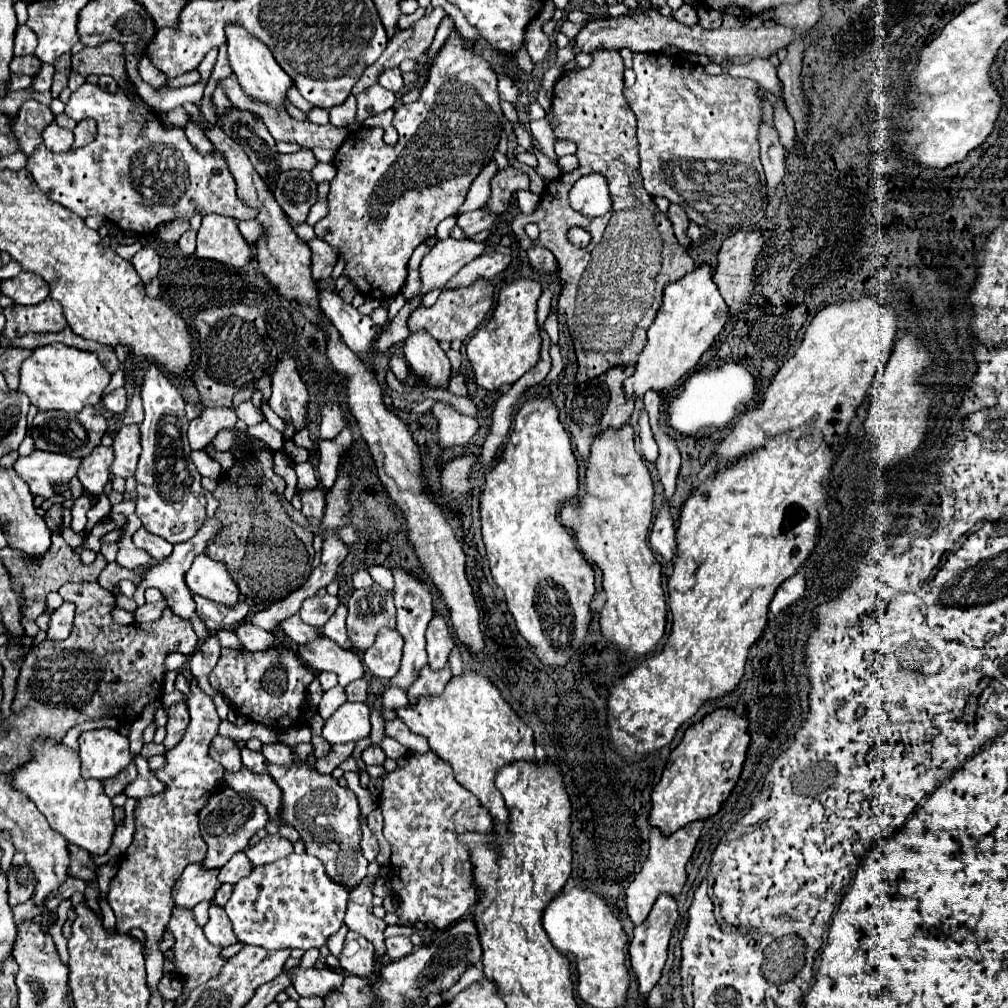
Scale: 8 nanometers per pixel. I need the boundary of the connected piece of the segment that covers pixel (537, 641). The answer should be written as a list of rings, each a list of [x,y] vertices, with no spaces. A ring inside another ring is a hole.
[[[536,396],[536,398],[530,398],[526,400],[514,414],[514,426],[512,426],[512,432],[508,436],[508,442],[504,444],[504,450],[498,458],[498,462],[486,470],[486,484],[480,492],[480,516],[482,516],[482,536],[484,536],[484,544],[486,544],[486,552],[488,552],[488,560],[490,560],[490,570],[492,570],[492,576],[496,580],[496,584],[500,588],[504,588],[504,596],[506,596],[506,602],[508,602],[508,608],[516,620],[516,626],[520,630],[520,634],[530,642],[530,646],[534,648],[534,654],[546,664],[546,666],[564,666],[568,662],[568,658],[572,654],[576,654],[584,642],[584,636],[588,632],[588,624],[592,620],[592,614],[590,614],[590,600],[594,596],[594,570],[592,570],[592,564],[584,558],[584,554],[580,552],[572,532],[568,532],[568,528],[564,528],[558,520],[558,510],[560,510],[560,504],[564,500],[570,500],[578,494],[578,462],[576,462],[576,456],[572,452],[572,444],[570,444],[570,436],[568,432],[564,430],[560,418],[558,418],[558,408],[554,404],[552,398],[546,398],[546,396]]]

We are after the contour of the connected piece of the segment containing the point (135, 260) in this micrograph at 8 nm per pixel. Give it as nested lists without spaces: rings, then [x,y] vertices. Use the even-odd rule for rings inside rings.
[[[144,246],[142,250],[138,250],[134,256],[132,256],[132,266],[136,268],[136,272],[140,274],[140,278],[144,282],[148,282],[150,278],[154,278],[160,270],[160,254],[156,248],[152,246]]]

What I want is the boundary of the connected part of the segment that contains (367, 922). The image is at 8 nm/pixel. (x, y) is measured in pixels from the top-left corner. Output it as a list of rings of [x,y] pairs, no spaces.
[[[360,884],[360,888],[356,888],[356,892],[350,892],[344,924],[348,926],[348,930],[358,932],[368,942],[372,942],[374,960],[378,962],[386,954],[386,946],[384,946],[386,924],[382,918],[376,918],[372,914],[372,898],[374,898],[372,888],[366,884]]]

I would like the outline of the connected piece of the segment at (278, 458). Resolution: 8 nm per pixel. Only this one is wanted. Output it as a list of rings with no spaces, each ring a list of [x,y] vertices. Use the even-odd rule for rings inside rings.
[[[278,451],[273,456],[273,470],[286,482],[283,495],[291,503],[291,490],[296,489],[297,477],[291,463],[285,453]]]

